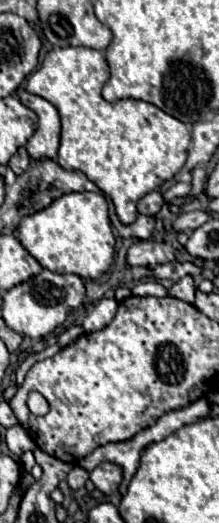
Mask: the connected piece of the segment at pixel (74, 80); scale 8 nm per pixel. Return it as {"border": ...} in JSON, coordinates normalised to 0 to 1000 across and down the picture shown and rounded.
{"border":[[[247,92],[192,126],[119,153],[137,180],[192,184],[274,218],[283,264],[265,314],[292,325],[384,329],[530,394],[566,428],[621,421],[621,390],[648,375],[721,363],[840,317],[868,279],[858,241],[767,222],[703,199],[648,191],[539,191],[502,199],[466,187],[466,168],[502,149],[475,99],[420,92]]]}

